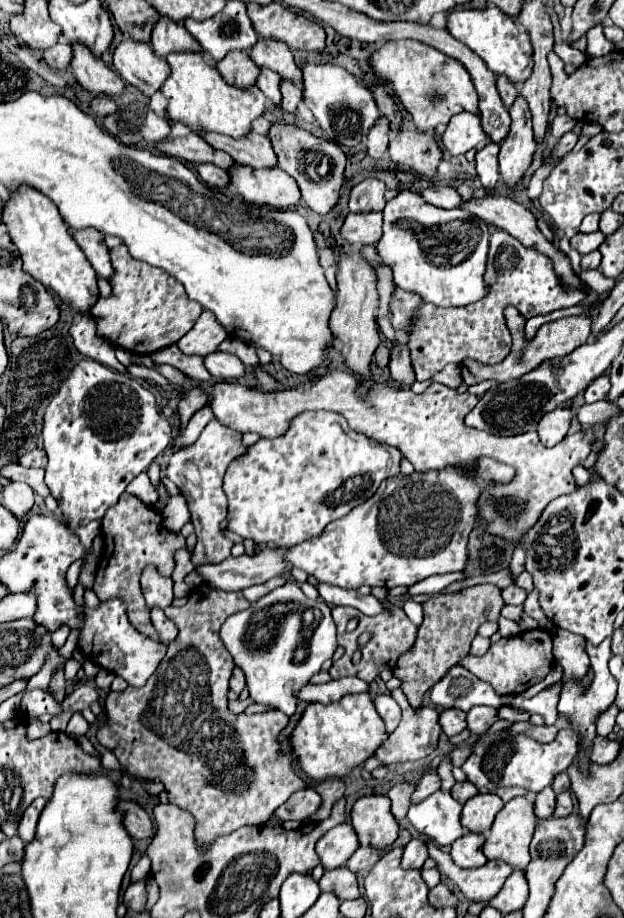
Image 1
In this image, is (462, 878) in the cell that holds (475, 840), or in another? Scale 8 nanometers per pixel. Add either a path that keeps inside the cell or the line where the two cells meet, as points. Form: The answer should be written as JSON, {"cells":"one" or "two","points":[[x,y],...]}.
{"cells":"two","points":[[449,853],[451,855],[452,861],[462,869],[481,867],[482,865],[485,865],[487,863],[487,860]]}

